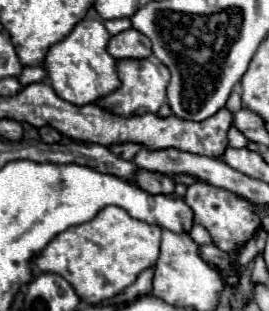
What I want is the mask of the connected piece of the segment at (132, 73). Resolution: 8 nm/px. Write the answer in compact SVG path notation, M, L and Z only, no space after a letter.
M122 58L122 60L116 60L116 70L120 78L120 88L100 98L96 102L100 108L110 110L118 116L140 116L146 112L156 112L166 102L166 86L170 82L170 72L156 58L142 58L142 60Z

